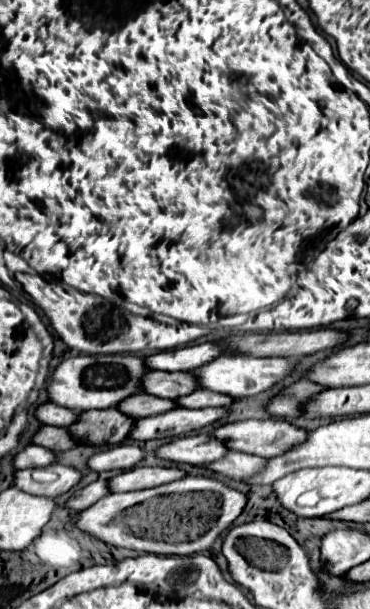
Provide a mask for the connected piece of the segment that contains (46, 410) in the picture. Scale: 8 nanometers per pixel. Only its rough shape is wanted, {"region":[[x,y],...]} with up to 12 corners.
{"region":[[55,403],[39,405],[35,417],[45,425],[71,427],[77,411]]}

